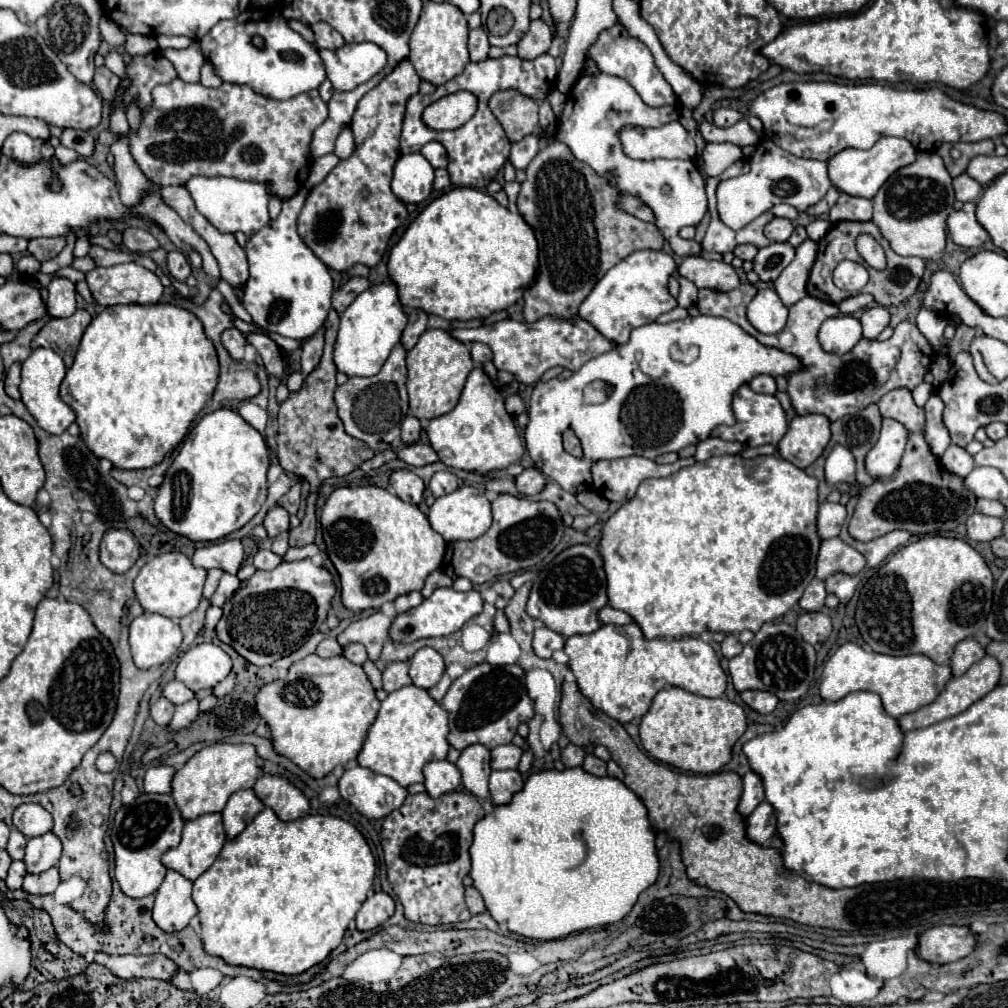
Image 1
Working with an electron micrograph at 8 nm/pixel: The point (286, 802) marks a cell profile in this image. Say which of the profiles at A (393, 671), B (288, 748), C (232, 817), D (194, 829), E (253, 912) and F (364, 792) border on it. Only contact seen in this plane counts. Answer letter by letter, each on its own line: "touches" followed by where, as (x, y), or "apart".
A: apart
B: apart
C: touches (257, 797)
D: apart
E: touches (281, 819)
F: apart

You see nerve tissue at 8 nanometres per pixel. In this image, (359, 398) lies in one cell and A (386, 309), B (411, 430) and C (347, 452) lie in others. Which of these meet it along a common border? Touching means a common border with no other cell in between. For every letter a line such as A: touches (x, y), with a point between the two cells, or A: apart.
A: touches (381, 366)
B: touches (400, 430)
C: touches (344, 427)

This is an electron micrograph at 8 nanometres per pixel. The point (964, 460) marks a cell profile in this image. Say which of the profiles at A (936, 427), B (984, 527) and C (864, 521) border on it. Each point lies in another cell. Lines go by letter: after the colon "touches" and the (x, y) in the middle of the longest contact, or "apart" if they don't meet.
A: touches (945, 450)
B: apart
C: touches (948, 471)

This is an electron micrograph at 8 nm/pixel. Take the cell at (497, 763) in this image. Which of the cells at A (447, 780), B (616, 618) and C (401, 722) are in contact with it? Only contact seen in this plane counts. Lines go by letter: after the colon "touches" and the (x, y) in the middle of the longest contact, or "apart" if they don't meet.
A: apart
B: apart
C: apart

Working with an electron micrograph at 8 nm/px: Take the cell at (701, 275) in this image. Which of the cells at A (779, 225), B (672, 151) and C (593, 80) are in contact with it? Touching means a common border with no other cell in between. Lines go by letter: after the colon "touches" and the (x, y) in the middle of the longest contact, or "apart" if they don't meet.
A: apart
B: apart
C: touches (689, 255)

